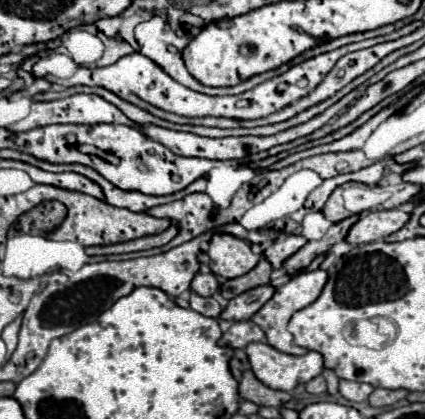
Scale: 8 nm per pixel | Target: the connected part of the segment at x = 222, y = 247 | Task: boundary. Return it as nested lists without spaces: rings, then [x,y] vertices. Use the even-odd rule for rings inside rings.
[[[215,234],[211,238],[211,246],[207,254],[211,256],[209,262],[211,272],[223,280],[231,280],[247,274],[249,270],[253,270],[253,266],[257,266],[261,258],[251,250],[249,242],[227,234]]]

